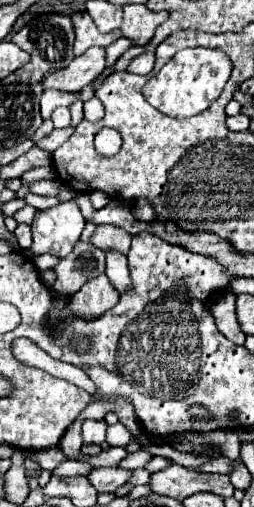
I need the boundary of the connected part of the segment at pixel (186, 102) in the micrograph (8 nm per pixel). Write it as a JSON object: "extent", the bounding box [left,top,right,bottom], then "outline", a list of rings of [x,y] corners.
{"extent":[142,47,232,119],"outline":[[[200,47],[182,49],[142,87],[142,95],[152,107],[162,111],[164,115],[176,119],[192,117],[196,113],[206,111],[206,107],[210,107],[210,103],[218,99],[220,91],[228,81],[230,71],[232,71],[232,63],[222,51],[200,49]]]}

